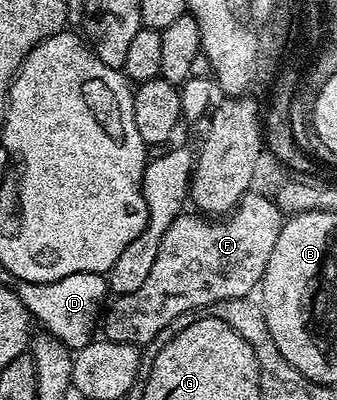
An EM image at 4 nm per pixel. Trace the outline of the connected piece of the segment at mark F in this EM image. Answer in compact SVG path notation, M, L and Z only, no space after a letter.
M252 190L222 218L194 215L184 214L171 223L161 238L157 262L153 262L144 284L133 294L118 297L116 304L106 309L101 324L106 339L145 346L157 338L173 318L198 313L213 302L250 297L254 293L251 291L260 287L285 219L274 199Z

